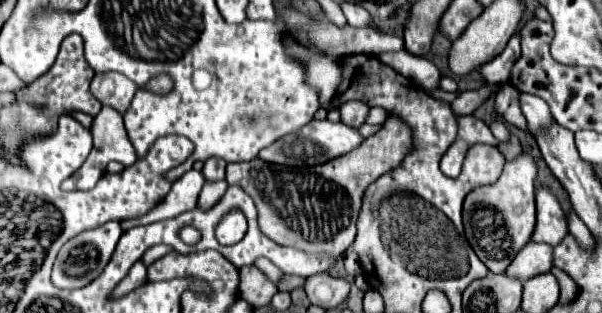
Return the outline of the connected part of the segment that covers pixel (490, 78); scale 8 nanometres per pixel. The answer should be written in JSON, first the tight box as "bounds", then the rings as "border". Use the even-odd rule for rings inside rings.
{"bounds":[480,33,522,83],"border":[[[516,33],[516,35],[512,35],[506,49],[496,59],[492,59],[486,65],[480,67],[482,79],[488,81],[488,83],[506,83],[510,79],[510,71],[512,71],[514,63],[518,61],[520,53],[522,53],[520,33]]]}

